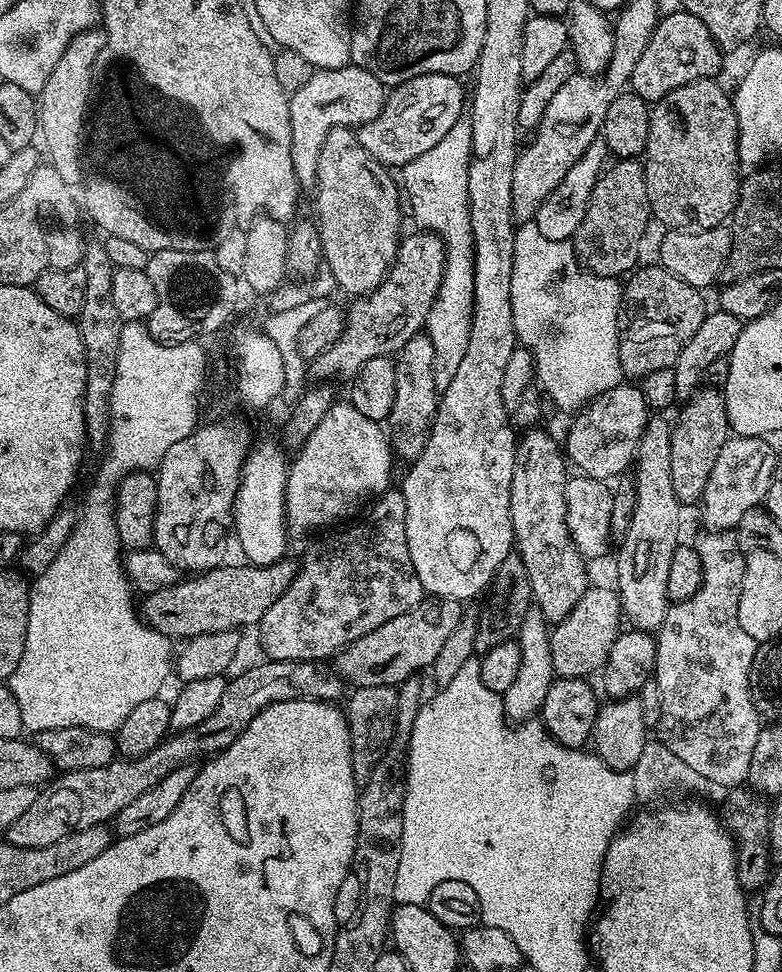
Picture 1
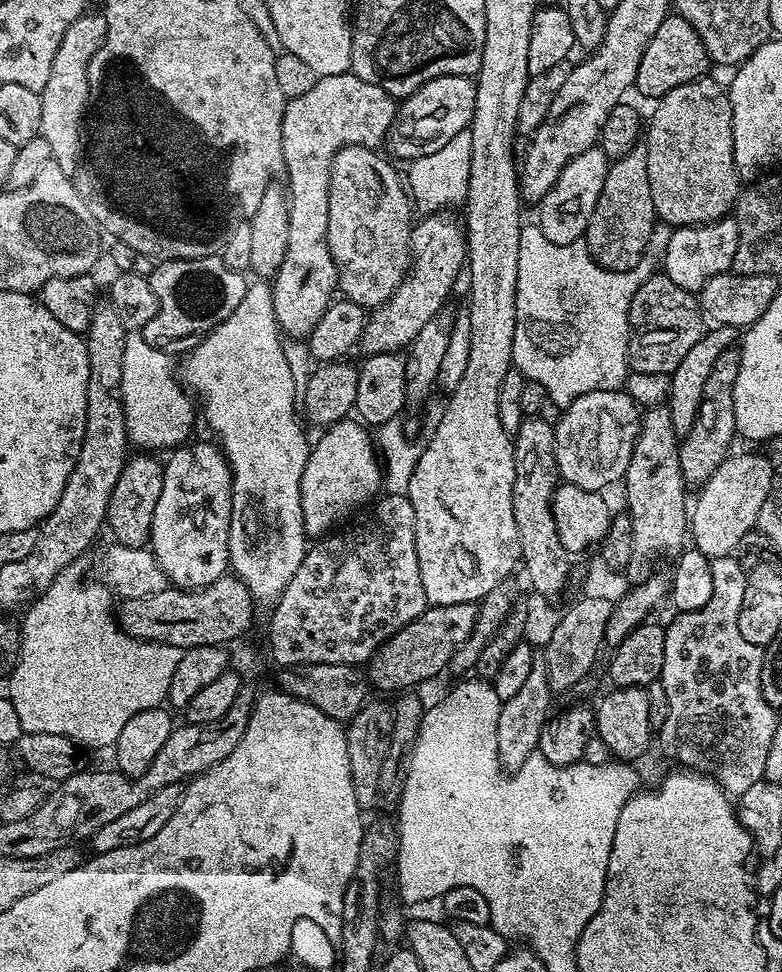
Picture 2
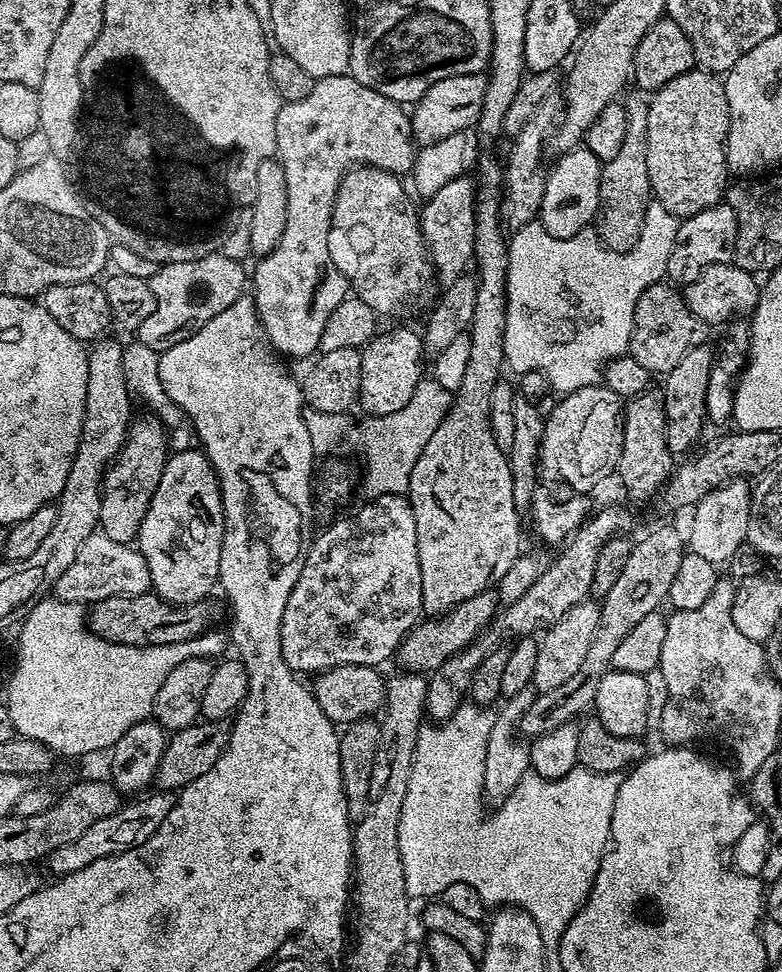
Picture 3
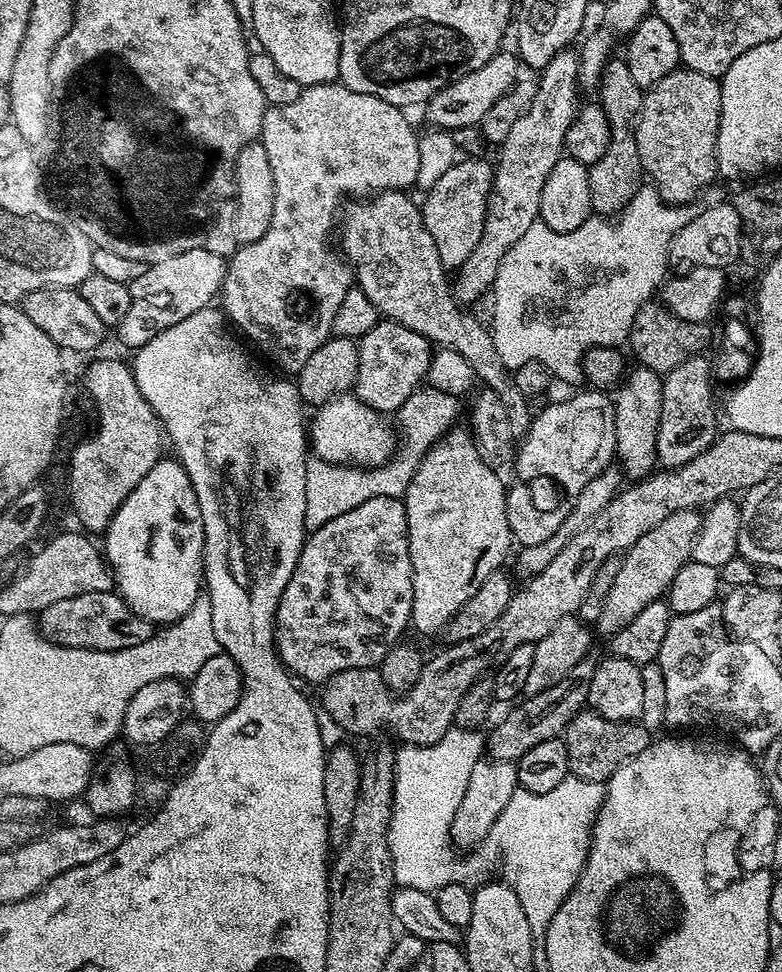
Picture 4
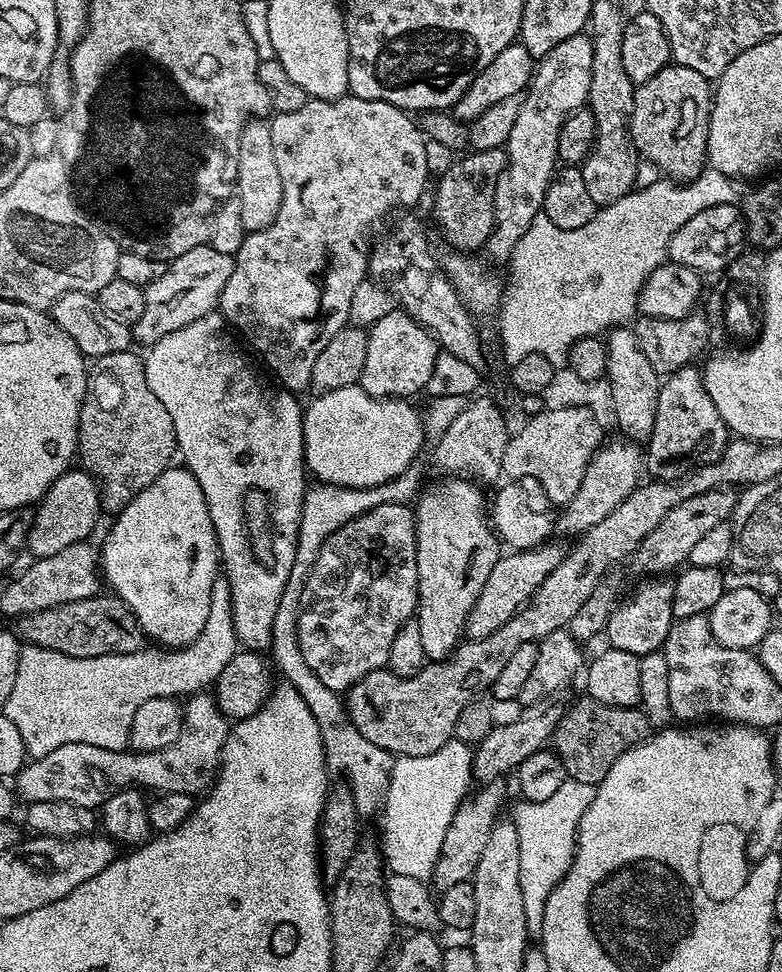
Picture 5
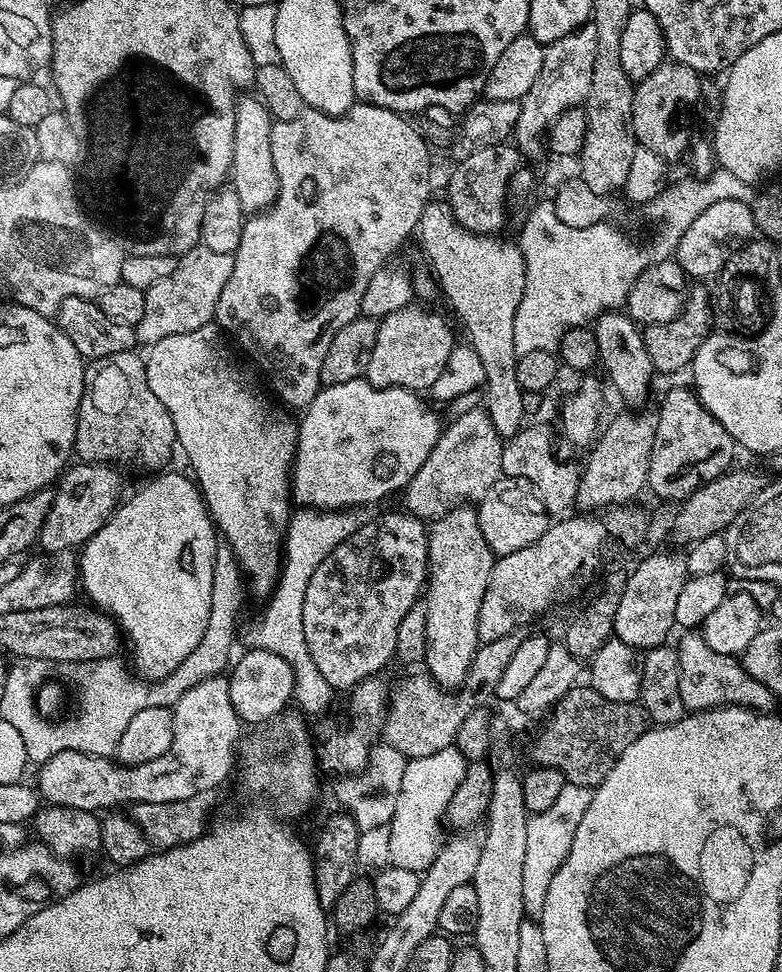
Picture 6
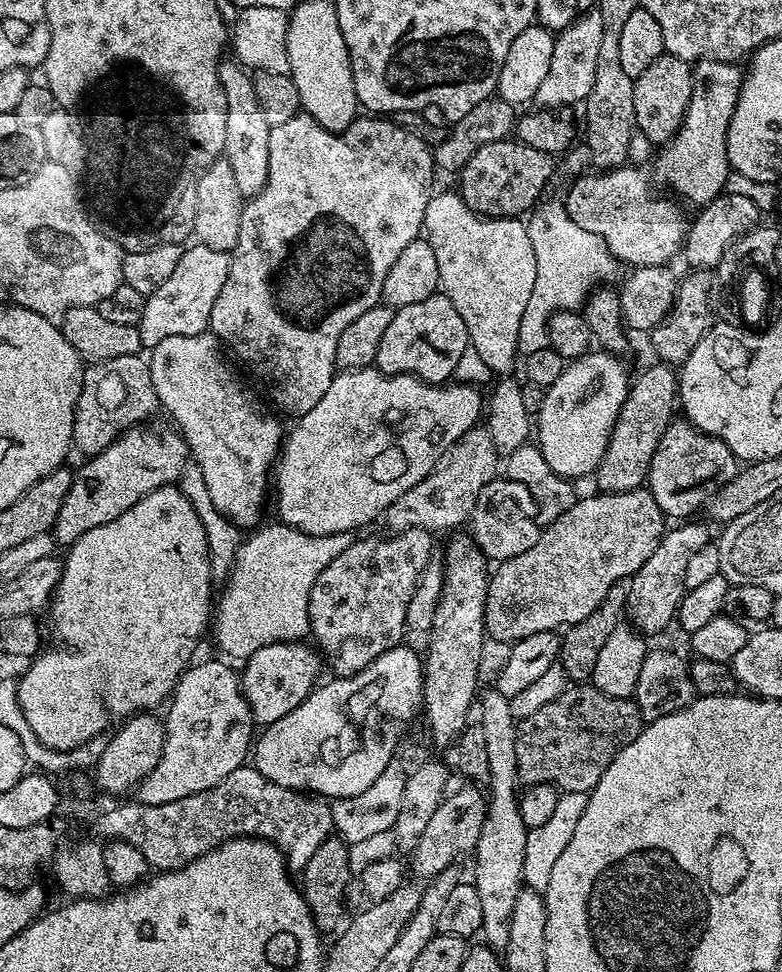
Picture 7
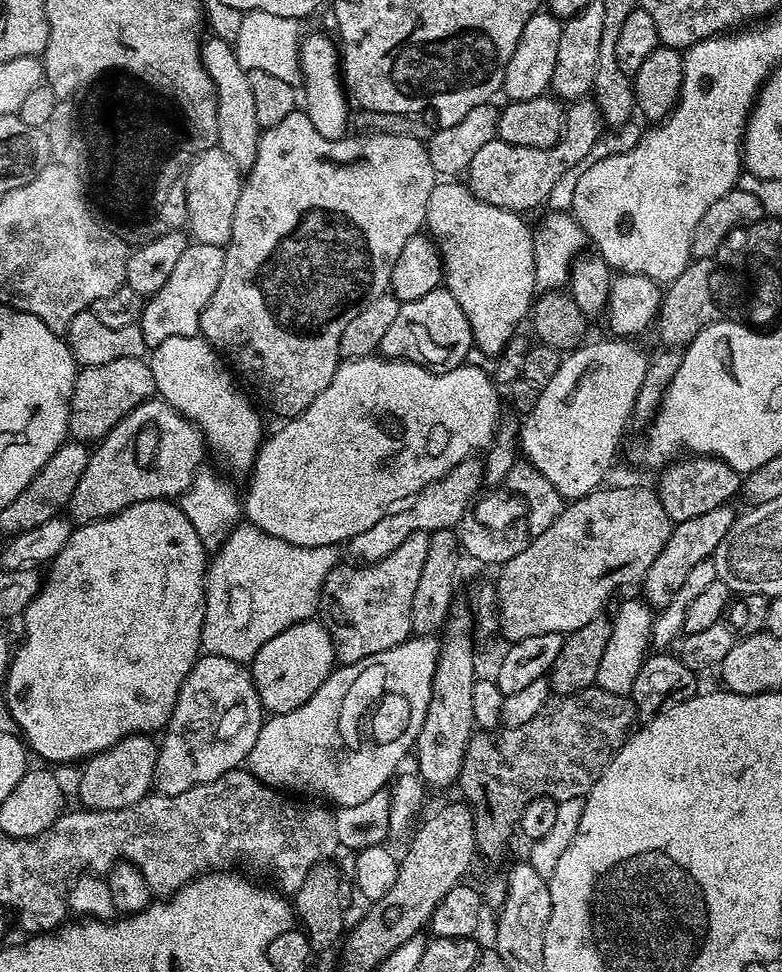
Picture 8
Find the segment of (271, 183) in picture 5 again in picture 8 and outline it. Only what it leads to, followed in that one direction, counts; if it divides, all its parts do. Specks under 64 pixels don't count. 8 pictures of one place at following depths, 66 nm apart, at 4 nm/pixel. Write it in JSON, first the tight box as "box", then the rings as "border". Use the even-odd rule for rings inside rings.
{"box":[200,36,262,170],"border":[[[216,36],[210,37],[209,40],[207,37],[201,43],[200,54],[206,73],[210,74],[210,82],[214,82],[216,101],[218,102],[218,138],[216,143],[222,151],[230,156],[230,161],[234,162],[234,166],[241,170],[250,169],[254,166],[254,158],[258,154],[258,142],[262,129],[258,122],[258,113],[256,113],[254,107],[254,97],[250,90],[248,71],[238,62],[235,47],[229,41],[227,44],[226,41],[219,40]]]}

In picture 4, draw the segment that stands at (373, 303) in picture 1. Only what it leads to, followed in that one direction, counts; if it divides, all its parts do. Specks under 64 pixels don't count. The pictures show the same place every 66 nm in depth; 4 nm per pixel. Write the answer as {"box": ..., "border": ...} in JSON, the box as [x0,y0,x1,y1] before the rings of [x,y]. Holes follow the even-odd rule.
{"box":[422,158,493,270],"border":[[[460,158],[450,166],[450,170],[446,170],[446,174],[442,174],[442,178],[438,178],[438,182],[434,182],[432,188],[427,189],[425,196],[428,197],[422,200],[426,230],[430,230],[430,238],[434,238],[434,242],[438,246],[438,258],[442,258],[442,266],[446,270],[460,268],[462,262],[466,262],[466,258],[470,258],[474,246],[478,246],[478,238],[482,238],[486,210],[488,209],[488,195],[492,192],[493,171],[493,165],[487,164],[484,160]]]}

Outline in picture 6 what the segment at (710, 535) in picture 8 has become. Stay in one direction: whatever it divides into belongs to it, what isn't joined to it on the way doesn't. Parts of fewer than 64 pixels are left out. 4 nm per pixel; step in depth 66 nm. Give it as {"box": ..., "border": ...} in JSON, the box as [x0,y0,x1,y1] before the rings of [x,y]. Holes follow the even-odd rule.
{"box":[614,551,688,650],"border":[[[683,551],[656,552],[646,557],[636,569],[631,569],[626,590],[622,590],[618,614],[614,614],[615,639],[637,650],[667,645],[668,635],[672,628],[677,627],[674,605],[678,603],[680,591],[682,586],[686,586],[688,577],[688,558]]]}

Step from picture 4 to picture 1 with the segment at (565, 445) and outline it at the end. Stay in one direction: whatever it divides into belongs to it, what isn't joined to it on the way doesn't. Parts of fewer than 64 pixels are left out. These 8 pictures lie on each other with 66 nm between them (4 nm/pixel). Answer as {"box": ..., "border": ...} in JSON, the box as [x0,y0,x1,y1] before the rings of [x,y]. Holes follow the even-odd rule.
{"box":[566,382,650,482],"border":[[[621,382],[610,390],[606,390],[600,396],[595,396],[588,401],[586,407],[571,417],[572,425],[568,428],[568,448],[566,444],[566,456],[576,467],[575,471],[582,476],[589,476],[595,480],[605,482],[619,477],[629,471],[636,455],[636,447],[640,444],[642,430],[648,425],[650,409],[646,398],[639,386],[632,382]]]}

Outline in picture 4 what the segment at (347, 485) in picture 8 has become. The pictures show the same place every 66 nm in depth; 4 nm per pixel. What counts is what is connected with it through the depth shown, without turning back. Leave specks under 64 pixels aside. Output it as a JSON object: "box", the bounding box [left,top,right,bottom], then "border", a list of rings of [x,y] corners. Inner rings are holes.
{"box":[310,395,398,468],"border":[[[342,395],[317,412],[320,413],[316,421],[310,424],[310,448],[319,459],[341,466],[378,468],[395,455],[398,442],[393,421],[357,400],[355,395]]]}

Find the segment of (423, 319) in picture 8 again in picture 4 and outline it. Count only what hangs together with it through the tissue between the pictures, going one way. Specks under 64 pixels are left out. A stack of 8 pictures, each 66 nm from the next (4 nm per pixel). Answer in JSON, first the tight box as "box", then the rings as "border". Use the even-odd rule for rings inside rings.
{"box":[354,318,434,414],"border":[[[384,318],[370,330],[370,334],[360,337],[358,354],[358,378],[354,395],[375,412],[395,414],[414,394],[414,390],[425,383],[428,367],[434,355],[433,345],[422,334],[402,326],[398,322]]]}

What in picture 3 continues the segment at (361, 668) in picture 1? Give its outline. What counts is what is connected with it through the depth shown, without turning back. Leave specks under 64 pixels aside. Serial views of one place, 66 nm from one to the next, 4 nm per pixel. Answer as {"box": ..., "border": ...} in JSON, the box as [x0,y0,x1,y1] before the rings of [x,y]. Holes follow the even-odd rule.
{"box":[394,590,497,674],"border":[[[485,590],[474,594],[474,598],[466,598],[466,602],[458,602],[449,612],[421,619],[404,635],[404,641],[394,655],[395,663],[400,663],[397,665],[405,672],[431,674],[438,666],[442,666],[442,662],[446,662],[446,658],[458,654],[484,632],[497,612],[497,593]]]}

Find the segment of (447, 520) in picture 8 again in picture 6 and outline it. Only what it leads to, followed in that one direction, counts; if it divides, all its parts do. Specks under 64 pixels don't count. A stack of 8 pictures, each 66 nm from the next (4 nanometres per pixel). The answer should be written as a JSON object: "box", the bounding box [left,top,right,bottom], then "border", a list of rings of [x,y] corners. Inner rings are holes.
{"box":[403,407,505,522],"border":[[[483,407],[474,410],[466,410],[466,414],[456,416],[453,424],[443,429],[440,438],[434,450],[430,450],[430,454],[426,458],[426,462],[422,462],[422,466],[418,466],[418,474],[414,474],[414,478],[410,478],[407,488],[403,489],[404,496],[403,507],[411,512],[418,519],[431,522],[445,516],[451,508],[459,508],[467,505],[469,502],[479,502],[483,500],[486,493],[491,488],[497,487],[504,476],[502,470],[502,454],[504,453],[505,441],[494,428],[493,422]]]}

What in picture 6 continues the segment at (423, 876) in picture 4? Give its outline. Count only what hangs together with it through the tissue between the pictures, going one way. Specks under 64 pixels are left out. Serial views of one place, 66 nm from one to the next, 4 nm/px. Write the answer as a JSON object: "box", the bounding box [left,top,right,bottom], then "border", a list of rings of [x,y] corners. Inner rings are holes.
{"box":[386,745,592,917],"border":[[[455,745],[440,750],[438,754],[427,755],[426,758],[408,760],[393,818],[386,832],[389,863],[393,867],[422,874],[433,864],[442,843],[440,824],[442,828],[450,798],[462,782],[467,765],[468,761]],[[565,783],[562,794],[558,794],[558,799],[554,806],[550,806],[550,810],[529,815],[526,826],[526,863],[522,865],[522,898],[524,911],[529,917],[539,917],[546,902],[546,890],[550,890],[550,878],[554,878],[554,874],[570,854],[574,830],[578,830],[578,822],[582,822],[582,814],[586,814],[592,794],[592,788]]]}

